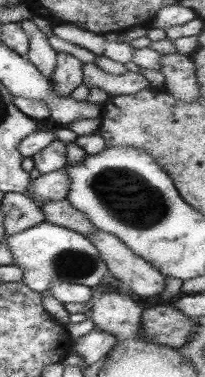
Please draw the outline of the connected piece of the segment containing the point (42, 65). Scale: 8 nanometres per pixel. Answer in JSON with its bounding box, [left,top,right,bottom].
[19,18,55,80]

